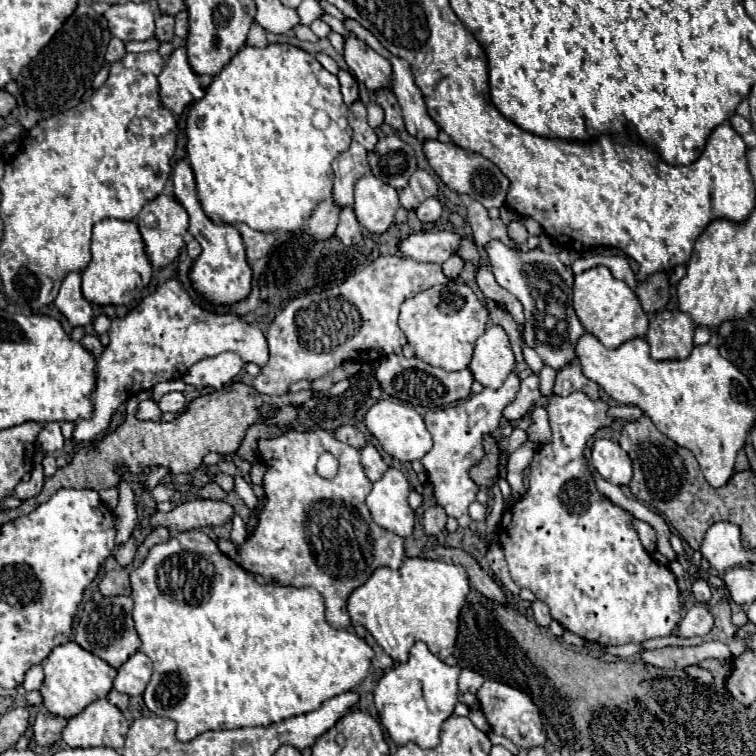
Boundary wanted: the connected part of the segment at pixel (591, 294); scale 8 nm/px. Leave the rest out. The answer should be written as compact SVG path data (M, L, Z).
M595 266L591 270L585 270L575 276L573 286L573 308L585 326L587 332L599 338L599 342L607 348L617 348L625 340L631 338L643 338L649 328L649 318L645 310L641 308L641 302L637 294L621 280L613 278L609 268Z

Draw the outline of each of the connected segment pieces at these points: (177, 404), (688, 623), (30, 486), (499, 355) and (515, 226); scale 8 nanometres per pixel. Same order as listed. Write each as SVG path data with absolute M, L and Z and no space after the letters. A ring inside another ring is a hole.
M169 392L157 404L159 404L159 408L163 412L179 412L179 410L183 410L187 406L187 400L185 400L183 392Z
M693 606L687 610L683 620L677 626L677 634L681 638L691 638L691 636L705 636L713 628L713 616L709 614L707 608L703 606Z
M35 464L33 470L31 470L31 478L27 482L19 482L17 488L15 488L15 496L19 500L27 500L27 498L33 498L41 492L43 488L43 480L45 480L45 474L43 474L43 466L41 464Z
M497 324L487 326L485 334L479 336L475 342L473 360L469 364L473 378L483 386L499 388L513 368L515 358L511 352L507 332Z
M515 220L515 222L511 222L509 226L507 226L507 232L509 232L509 238L513 240L513 242L517 242L519 246L523 246L525 242L527 242L527 230L525 230L525 226L519 222L519 220Z

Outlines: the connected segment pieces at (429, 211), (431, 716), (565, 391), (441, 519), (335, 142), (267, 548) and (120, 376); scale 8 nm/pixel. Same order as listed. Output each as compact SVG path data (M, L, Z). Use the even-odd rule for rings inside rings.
M427 198L417 210L417 218L421 222L437 222L441 218L441 212L443 212L443 206L437 198Z
M415 642L409 660L405 664L395 664L389 672L385 672L373 692L375 708L381 724L397 746L415 742L421 748L435 748L439 744L441 724L453 714L453 708L459 702L459 672L459 666L449 666L433 656L425 642Z
M577 360L569 362L565 368L561 368L557 372L557 380L553 386L553 394L557 396L569 396L571 392L585 392L589 398L599 398L599 386L595 382L591 382L589 378L583 376L581 372L581 364Z
M434 505L423 514L422 524L427 535L438 535L446 530L447 514L439 505Z
M269 44L267 48L251 48L251 46L241 48L231 58L231 62L213 78L205 96L201 100L197 100L189 108L189 114L187 114L187 160L189 160L189 164L193 168L193 174L195 174L197 196L199 196L199 202L203 206L203 211L217 224L239 224L239 222L243 222L249 228L259 230L259 232L277 232L277 230L291 232L291 230L301 228L301 224L311 216L313 208L321 200L331 198L331 192L333 192L331 164L349 146L351 146L351 128L347 124L347 106L341 98L337 76L327 72L311 54L307 54L305 50L301 50L297 46L291 46L291 44Z
M263 404L259 408L263 424L285 428L285 432L275 438L259 438L259 456L267 466L263 476L265 506L259 512L255 530L241 546L229 538L221 538L217 544L221 552L253 574L275 584L309 586L317 590L325 600L327 622L337 630L349 630L349 594L365 584L377 568L389 566L397 570L407 558L405 540L377 526L371 518L365 504L365 498L371 492L371 480L363 472L359 450L339 442L321 428L299 432L295 426L299 412L301 408L291 404L279 408ZM323 452L331 452L339 462L333 480L323 480L315 470L317 458Z
M177 278L167 280L163 286L157 288L157 292L145 296L139 306L135 306L127 316L123 318L113 318L111 328L109 328L109 346L103 350L103 356L97 360L97 386L93 392L93 416L89 420L77 420L75 430L73 430L73 442L83 444L83 442L93 442L93 438L99 438L107 432L109 420L113 412L119 408L121 402L129 400L131 396L151 390L155 384L165 382L165 380L175 380L181 378L195 362L217 356L221 352L235 352L239 354L245 362L253 362L257 366L265 366L269 360L269 348L267 348L267 338L263 330L259 330L257 324L245 322L241 316L231 314L231 312L213 312L213 310L203 310L195 300L185 292L181 282Z

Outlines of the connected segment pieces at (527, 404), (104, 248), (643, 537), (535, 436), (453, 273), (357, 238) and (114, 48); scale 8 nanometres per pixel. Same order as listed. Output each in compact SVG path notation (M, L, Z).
M531 374L525 380L521 380L521 390L517 398L503 410L503 418L509 422L515 422L523 418L537 402L541 402L541 392L539 392L539 376Z
M107 218L93 226L91 262L83 270L83 296L95 304L133 304L141 290L149 284L153 274L151 262L145 254L145 244L135 222Z
M633 520L633 526L635 526L637 534L639 534L639 540L641 540L643 548L645 548L649 554L653 554L653 552L655 552L655 544L657 544L655 530L653 530L649 524L641 522L641 520Z
M535 406L531 412L531 426L527 428L529 440L535 444L545 444L549 442L551 436L551 426L549 426L549 418L547 418L547 410L543 406Z
M451 256L445 264L441 264L441 268L443 268L443 274L445 274L447 278L457 278L457 274L459 274L461 268L463 268L463 260L461 260L459 256Z
M343 206L341 216L339 216L339 226L337 226L335 236L337 236L343 244L347 244L347 246L351 246L351 244L359 244L359 242L363 240L361 224L357 222L355 212L353 212L351 206Z
M111 38L109 46L107 46L107 54L105 54L105 60L107 62L115 62L115 60L121 60L125 56L125 44L119 40L119 38Z

